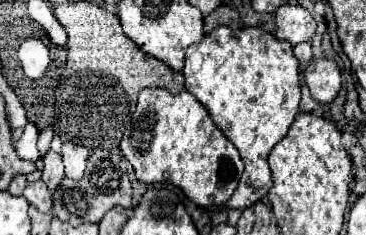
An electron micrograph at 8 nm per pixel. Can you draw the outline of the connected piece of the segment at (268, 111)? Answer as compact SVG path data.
M219 25L213 33L205 35L199 43L189 45L185 53L185 89L195 95L195 99L209 111L215 125L223 131L223 135L239 149L241 159L245 163L245 171L241 175L239 187L225 203L225 207L245 209L257 201L261 201L271 187L271 171L267 165L269 151L287 135L295 115L299 113L299 61L293 55L293 47L287 41L277 39L273 33L263 31L261 27L241 27L237 33L231 27Z

